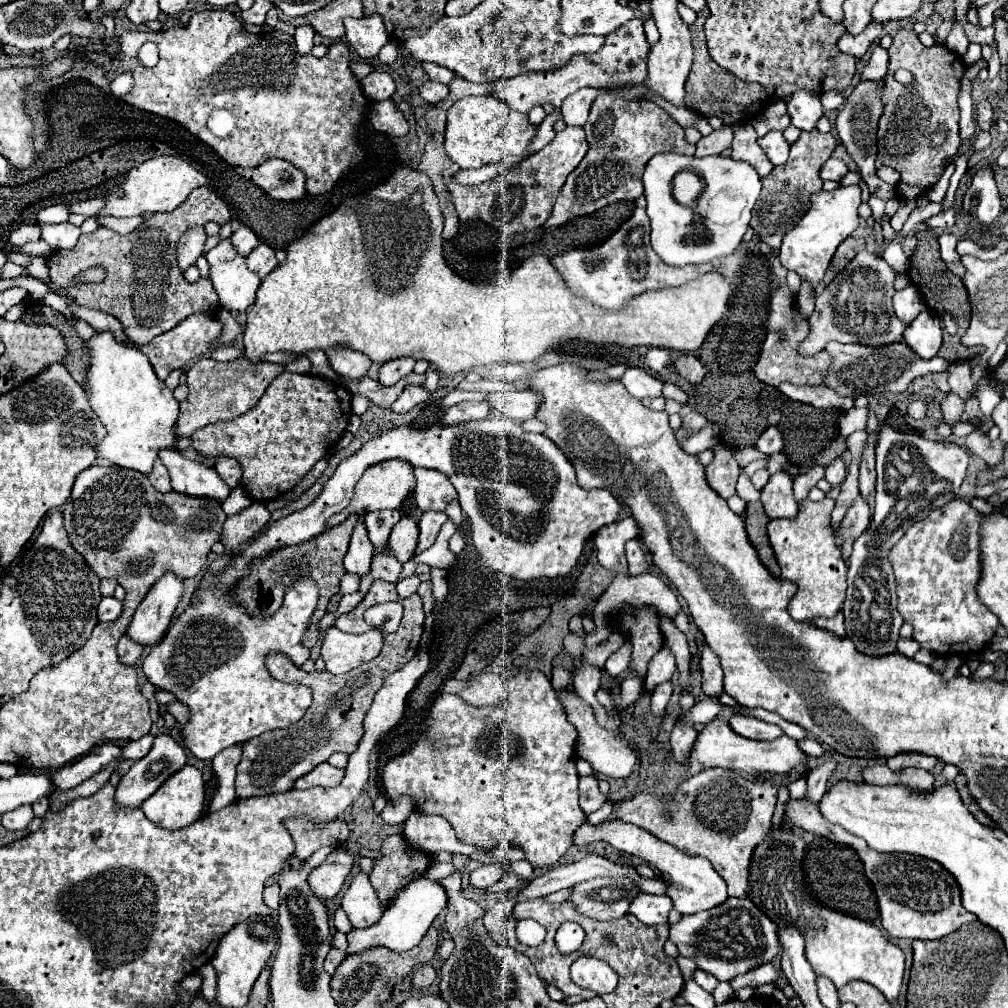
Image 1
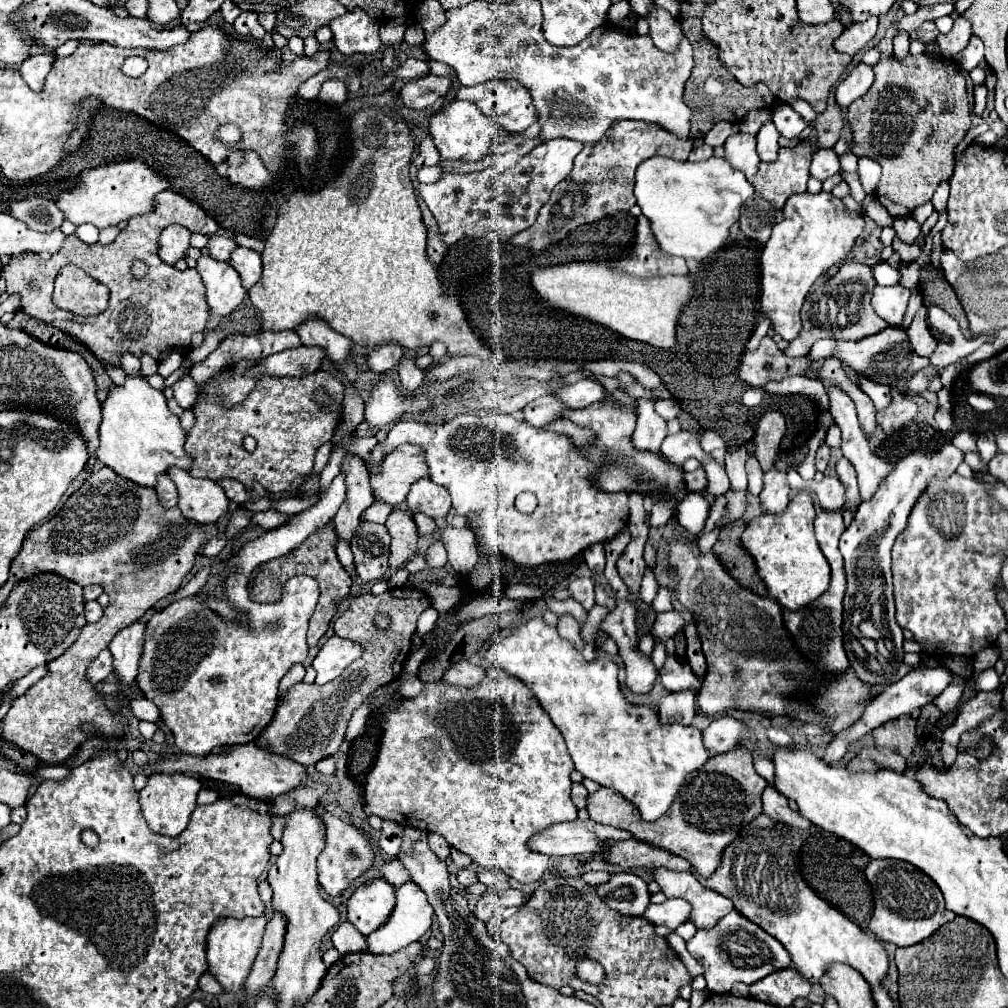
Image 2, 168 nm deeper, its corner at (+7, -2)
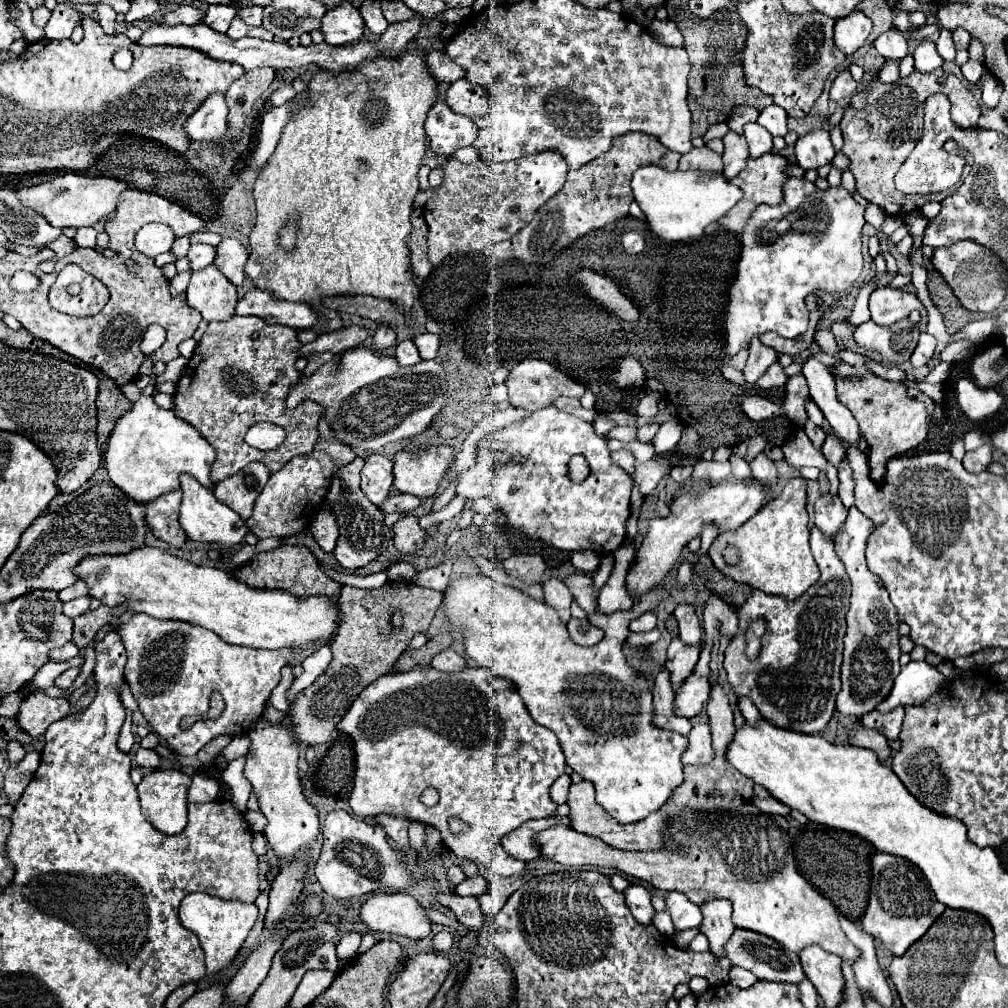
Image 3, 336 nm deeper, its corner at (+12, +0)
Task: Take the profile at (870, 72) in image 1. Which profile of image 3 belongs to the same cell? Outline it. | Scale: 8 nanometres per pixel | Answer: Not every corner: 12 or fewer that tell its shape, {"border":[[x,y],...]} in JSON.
{"border":[[847,70],[831,86],[833,102],[847,102],[857,92],[857,82]]}

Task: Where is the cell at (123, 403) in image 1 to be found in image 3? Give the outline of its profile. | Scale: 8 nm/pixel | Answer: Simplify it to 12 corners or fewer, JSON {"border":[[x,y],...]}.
{"border":[[141,394],[107,440],[105,466],[129,500],[205,488],[213,446]]}

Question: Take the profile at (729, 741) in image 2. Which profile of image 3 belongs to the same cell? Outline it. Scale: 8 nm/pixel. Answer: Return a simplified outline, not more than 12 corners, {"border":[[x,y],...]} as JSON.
{"border":[[695,724],[681,756],[685,766],[715,758],[707,724]]}

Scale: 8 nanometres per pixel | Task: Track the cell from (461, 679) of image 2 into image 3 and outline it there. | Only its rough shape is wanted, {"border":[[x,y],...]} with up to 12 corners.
{"border":[[447,648],[431,666],[443,672],[465,668],[465,658]]}

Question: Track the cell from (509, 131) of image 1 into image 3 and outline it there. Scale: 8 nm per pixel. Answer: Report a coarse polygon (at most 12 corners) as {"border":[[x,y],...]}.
{"border":[[437,102],[425,120],[429,148],[451,156],[477,126]]}

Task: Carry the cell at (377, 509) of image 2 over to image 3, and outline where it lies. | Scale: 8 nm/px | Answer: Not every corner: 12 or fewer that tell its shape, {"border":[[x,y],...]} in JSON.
{"border":[[369,454],[361,490],[379,506],[393,484],[393,462]]}

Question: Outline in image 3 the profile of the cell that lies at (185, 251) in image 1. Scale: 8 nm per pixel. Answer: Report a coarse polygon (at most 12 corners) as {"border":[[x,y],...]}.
{"border":[[165,224],[137,232],[135,248],[155,258],[169,252],[175,236]]}

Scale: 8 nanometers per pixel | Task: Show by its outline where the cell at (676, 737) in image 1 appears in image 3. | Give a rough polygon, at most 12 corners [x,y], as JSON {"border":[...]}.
{"border":[[671,640],[665,668],[673,690],[693,672],[701,644]]}

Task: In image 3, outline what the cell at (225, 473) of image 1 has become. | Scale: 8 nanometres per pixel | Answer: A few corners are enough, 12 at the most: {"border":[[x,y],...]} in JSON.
{"border":[[251,462],[221,480],[215,496],[243,520],[253,512],[271,472]]}

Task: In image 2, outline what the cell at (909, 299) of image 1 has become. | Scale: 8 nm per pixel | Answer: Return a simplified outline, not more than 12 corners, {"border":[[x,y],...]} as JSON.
{"border":[[878,286],[874,310],[898,326],[906,314],[912,290]]}

